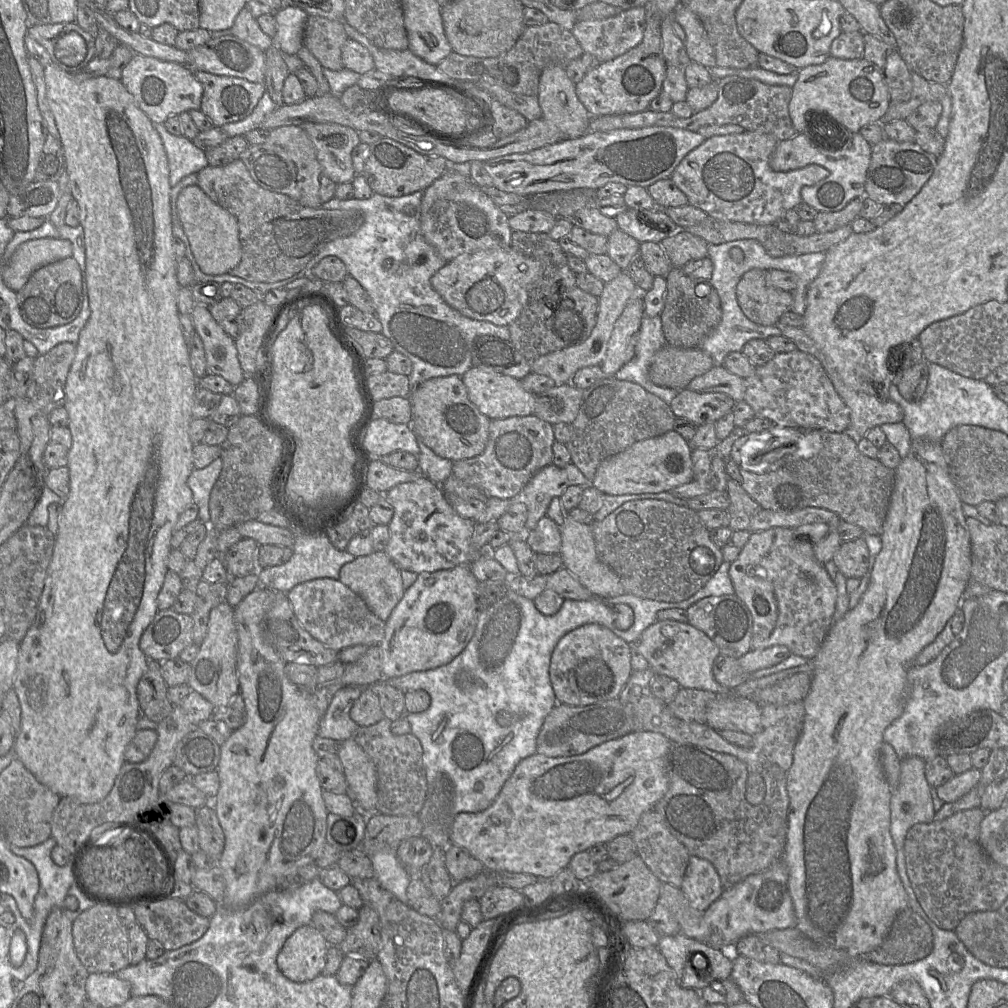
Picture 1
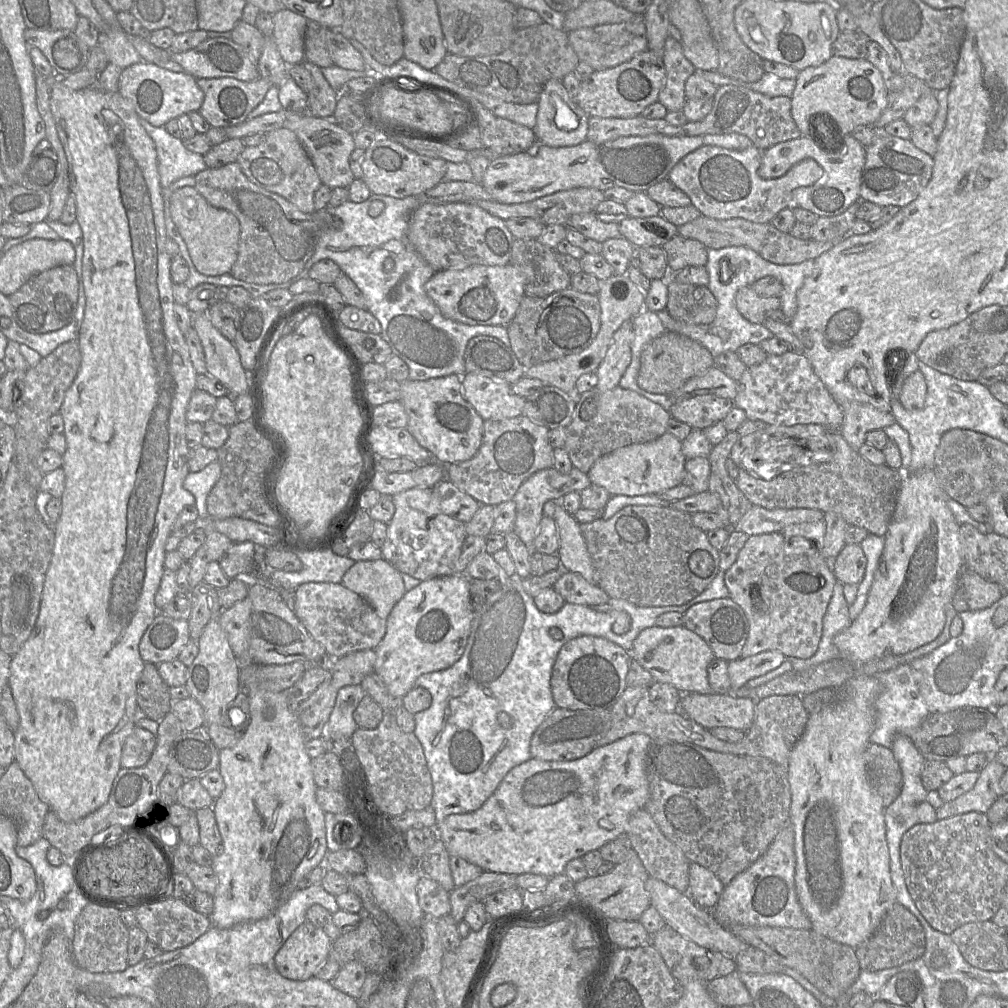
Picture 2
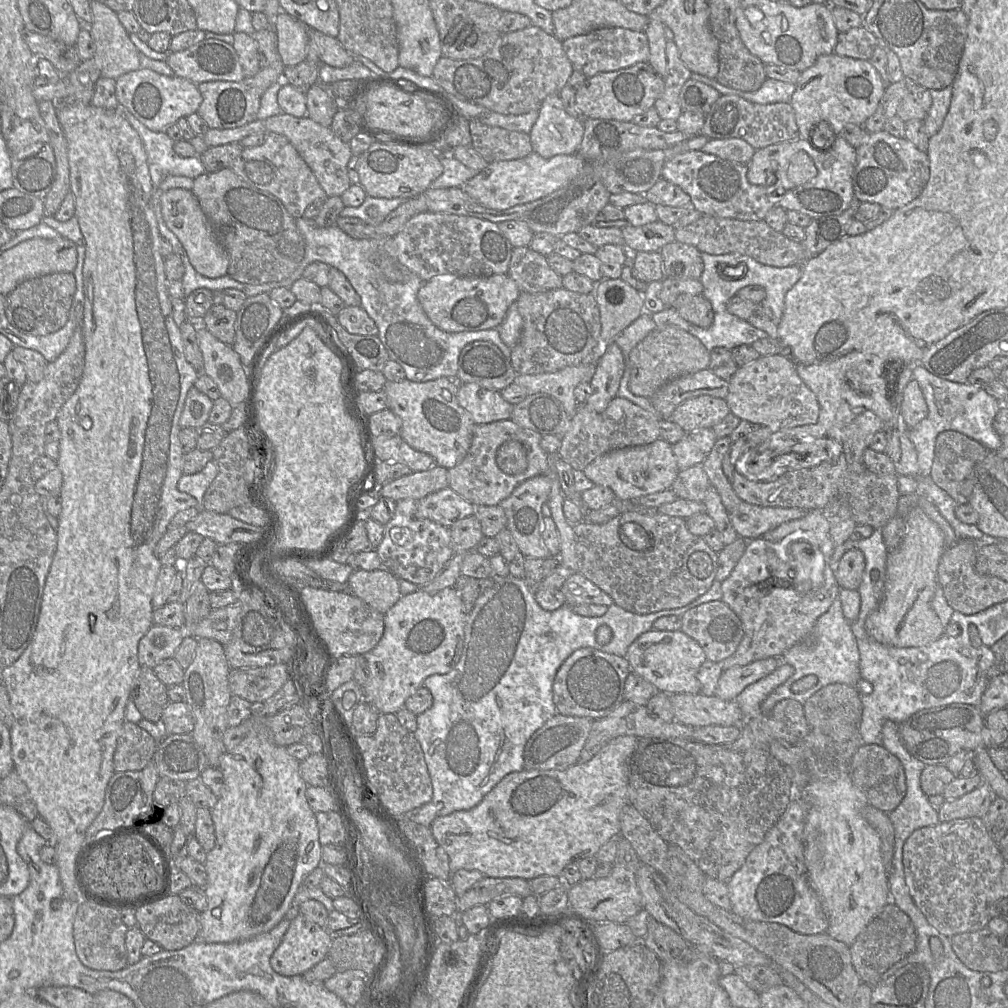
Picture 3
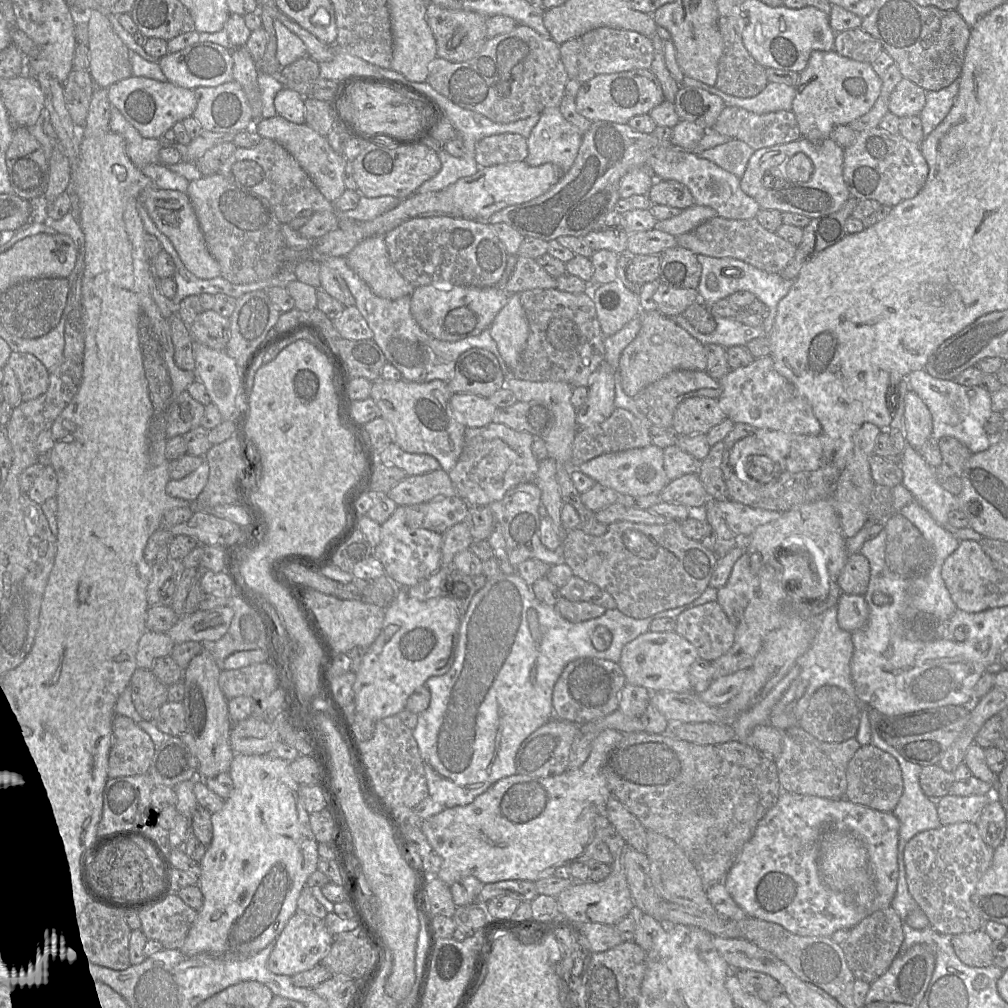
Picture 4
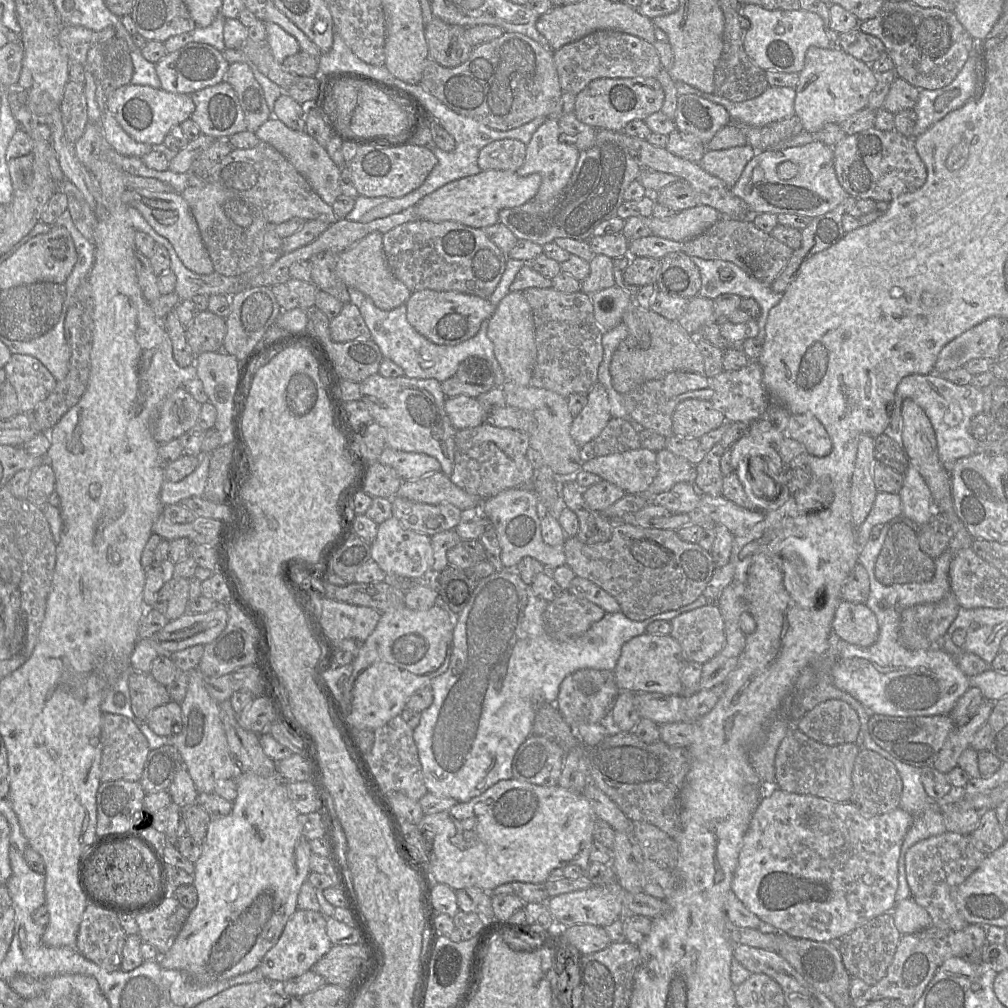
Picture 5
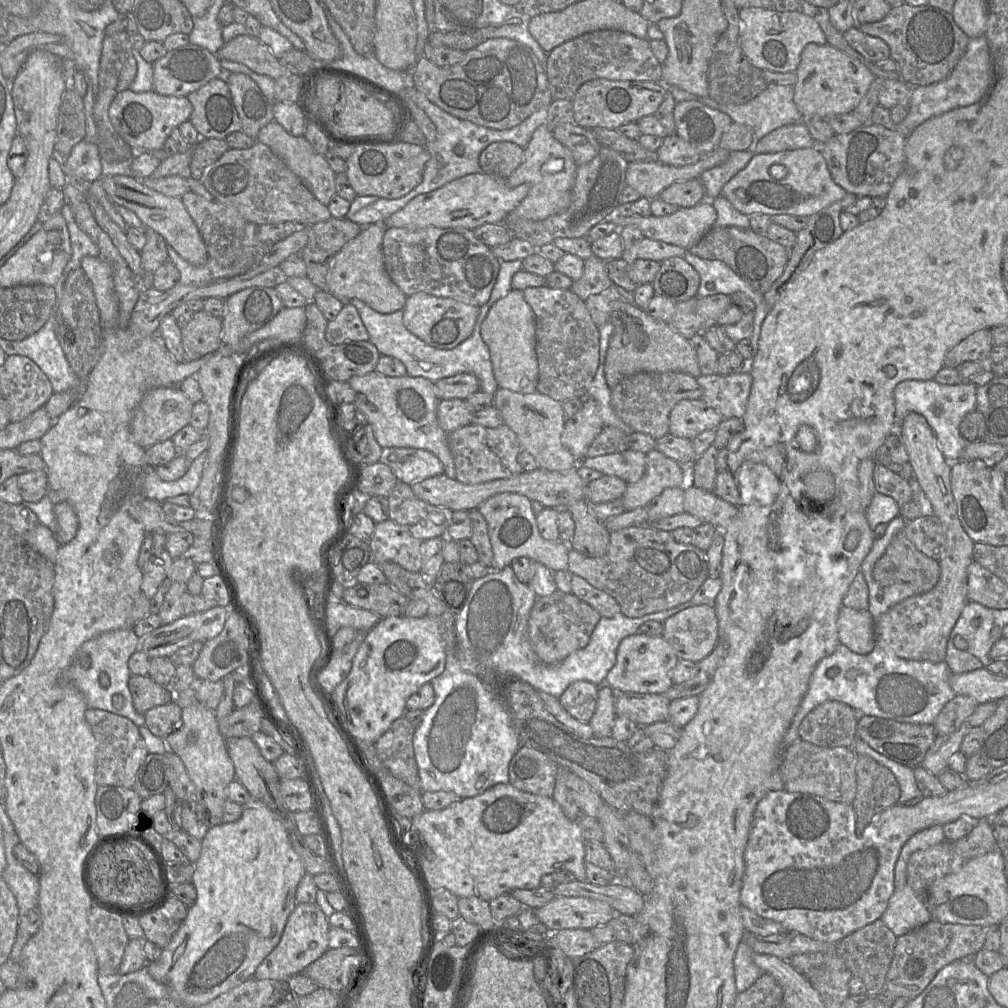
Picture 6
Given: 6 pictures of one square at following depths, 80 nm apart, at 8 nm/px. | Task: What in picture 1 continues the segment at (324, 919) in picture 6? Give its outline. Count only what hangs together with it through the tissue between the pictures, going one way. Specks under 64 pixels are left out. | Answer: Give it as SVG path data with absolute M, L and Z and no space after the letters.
M312 925L299 927L285 941L276 963L279 971L293 982L307 982L321 975L329 944Z

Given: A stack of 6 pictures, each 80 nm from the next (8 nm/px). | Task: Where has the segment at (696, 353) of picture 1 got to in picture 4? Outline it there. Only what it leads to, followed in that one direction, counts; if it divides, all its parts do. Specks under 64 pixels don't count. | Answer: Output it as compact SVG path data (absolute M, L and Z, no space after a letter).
M658 310L641 312L641 328L636 338L623 350L618 372L622 389L626 395L634 397L648 385L662 379L674 371L704 371L707 356L704 346L670 317Z

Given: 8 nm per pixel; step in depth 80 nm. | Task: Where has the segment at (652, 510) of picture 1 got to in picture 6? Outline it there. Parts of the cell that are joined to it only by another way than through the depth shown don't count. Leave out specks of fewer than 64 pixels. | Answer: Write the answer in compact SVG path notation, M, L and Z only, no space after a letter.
M648 525L612 532L608 551L601 557L589 557L570 548L568 571L611 595L619 603L621 613L630 618L667 610L690 601L709 577L705 551L694 544L679 543L671 532Z

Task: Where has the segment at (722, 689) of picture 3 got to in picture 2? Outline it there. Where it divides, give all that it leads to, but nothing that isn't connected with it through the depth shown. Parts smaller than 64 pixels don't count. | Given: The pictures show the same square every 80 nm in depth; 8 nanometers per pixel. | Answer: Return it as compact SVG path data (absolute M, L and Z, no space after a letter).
M769 650L746 658L739 658L728 663L730 693L734 693L749 680L762 676L778 668L786 656L777 650Z

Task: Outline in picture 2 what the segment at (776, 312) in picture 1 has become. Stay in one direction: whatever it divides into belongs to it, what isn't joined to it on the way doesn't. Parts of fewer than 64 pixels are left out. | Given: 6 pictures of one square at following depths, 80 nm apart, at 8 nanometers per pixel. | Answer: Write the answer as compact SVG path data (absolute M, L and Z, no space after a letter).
M744 286L736 293L735 304L748 321L762 324L768 312L780 309L781 300L779 296L760 296L751 286Z

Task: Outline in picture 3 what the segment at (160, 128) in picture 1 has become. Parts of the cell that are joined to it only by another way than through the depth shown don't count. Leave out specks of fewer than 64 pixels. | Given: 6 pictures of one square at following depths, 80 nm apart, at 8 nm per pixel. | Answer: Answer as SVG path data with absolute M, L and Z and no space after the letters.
M120 104L115 111L125 118L140 135L147 155L151 179L156 189L168 175L185 176L194 180L206 172L200 156L181 157L177 155L173 148L175 141L165 132L148 129Z

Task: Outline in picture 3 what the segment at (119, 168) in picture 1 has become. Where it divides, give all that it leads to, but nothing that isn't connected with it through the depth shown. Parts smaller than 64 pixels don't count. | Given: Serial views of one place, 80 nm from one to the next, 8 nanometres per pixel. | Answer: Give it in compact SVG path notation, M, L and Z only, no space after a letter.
M57 104L56 105L56 115L60 126L63 130L67 141L67 152L68 152L68 162L69 162L69 175L70 175L70 192L73 194L75 199L75 214L74 216L78 219L79 227L84 237L84 245L85 245L85 258L83 263L83 294L84 294L84 307L83 307L83 320L81 324L82 332L83 332L83 339L85 345L85 357L84 357L84 368L83 373L81 376L81 380L76 391L73 395L63 404L55 421L58 424L60 429L60 439L59 439L59 456L56 460L57 468L62 473L62 486L60 490L60 500L61 500L61 511L57 517L58 527L56 529L56 549L53 555L53 559L50 565L49 572L46 577L44 591L42 596L40 614L38 617L38 622L36 626L36 631L31 643L28 647L24 650L21 656L10 666L3 669L2 672L2 683L7 689L9 699L10 699L10 709L14 717L14 722L10 727L10 738L11 738L11 752L12 752L12 759L14 762L14 770L17 772L21 780L26 784L28 787L30 794L36 804L39 816L44 819L44 821L49 825L51 830L53 831L55 842L53 848L55 849L56 854L56 861L55 865L59 870L59 877L60 882L63 888L63 897L71 901L85 901L84 897L79 888L78 880L77 880L77 867L80 854L82 853L83 849L87 845L90 840L85 840L85 833L87 828L93 822L93 820L98 816L100 813L105 800L105 791L107 784L115 773L113 767L113 756L117 746L118 738L121 733L121 729L125 722L125 707L126 704L131 696L131 690L133 687L134 680L136 678L137 673L140 670L140 663L138 661L138 644L140 639L148 632L150 627L153 625L153 606L152 606L152 596L153 591L156 584L156 579L161 568L161 563L154 554L154 548L157 542L161 539L164 533L167 530L168 524L172 517L179 511L188 509L190 507L196 507L197 501L196 499L187 494L185 492L181 492L178 487L178 481L182 476L182 466L183 466L183 450L181 448L180 440L179 440L179 432L181 430L179 420L184 409L185 400L188 394L188 391L192 386L199 375L199 372L186 360L184 355L184 344L183 339L180 333L179 327L176 325L173 317L172 317L172 307L170 303L170 295L168 293L168 279L165 274L165 265L164 265L164 257L160 253L160 231L158 228L158 223L155 215L155 211L153 209L153 197L156 196L156 188L153 185L150 170L147 163L147 155L141 140L140 135L138 132L130 125L130 123L119 115L115 110L109 110L105 108L95 107L91 104Z

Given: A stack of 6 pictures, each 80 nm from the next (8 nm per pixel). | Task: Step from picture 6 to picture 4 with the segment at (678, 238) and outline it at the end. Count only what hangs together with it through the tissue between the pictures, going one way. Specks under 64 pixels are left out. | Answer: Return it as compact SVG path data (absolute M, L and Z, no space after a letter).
M694 204L691 207L682 210L681 213L675 217L657 220L654 228L677 237L693 230L701 223L716 215L714 209Z

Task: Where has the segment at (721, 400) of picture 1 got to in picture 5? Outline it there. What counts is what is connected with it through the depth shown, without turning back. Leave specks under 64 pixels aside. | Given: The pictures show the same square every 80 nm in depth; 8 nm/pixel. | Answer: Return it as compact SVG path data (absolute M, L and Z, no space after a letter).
M689 398L681 401L672 415L672 433L683 438L701 438L726 422L724 414L710 400Z

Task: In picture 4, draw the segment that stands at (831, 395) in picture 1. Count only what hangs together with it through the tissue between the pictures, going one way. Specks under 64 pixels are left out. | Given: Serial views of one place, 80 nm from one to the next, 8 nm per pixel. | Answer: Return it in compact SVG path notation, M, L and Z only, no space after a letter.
M770 355L754 358L750 364L730 370L718 381L722 393L717 400L727 418L734 423L742 422L756 429L767 428L795 434L819 435L822 431L810 403L776 371Z

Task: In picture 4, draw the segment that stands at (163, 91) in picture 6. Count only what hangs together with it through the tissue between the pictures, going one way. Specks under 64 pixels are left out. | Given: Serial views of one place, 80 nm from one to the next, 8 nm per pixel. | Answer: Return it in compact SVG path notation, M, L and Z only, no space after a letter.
M197 42L175 53L167 53L159 59L158 64L167 81L191 90L234 81L231 50L213 42Z

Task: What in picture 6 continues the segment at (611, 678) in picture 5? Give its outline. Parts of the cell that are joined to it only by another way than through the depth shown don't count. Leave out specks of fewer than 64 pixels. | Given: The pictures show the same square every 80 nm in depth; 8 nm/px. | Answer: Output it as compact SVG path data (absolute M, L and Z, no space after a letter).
M579 680L570 684L559 699L572 717L580 722L588 723L596 709L598 692L599 686Z

